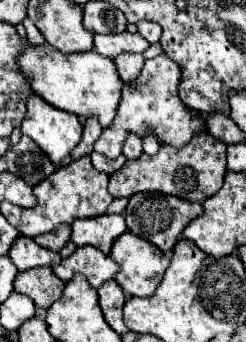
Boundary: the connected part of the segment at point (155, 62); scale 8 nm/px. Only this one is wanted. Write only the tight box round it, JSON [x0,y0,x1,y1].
[94,54,204,158]

